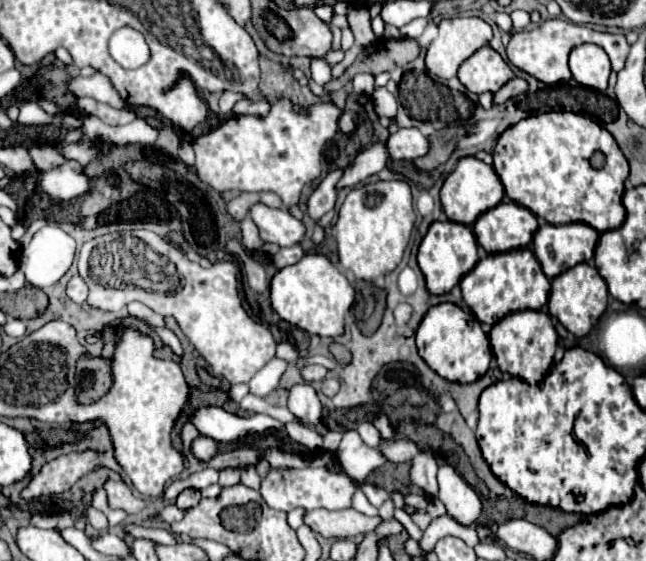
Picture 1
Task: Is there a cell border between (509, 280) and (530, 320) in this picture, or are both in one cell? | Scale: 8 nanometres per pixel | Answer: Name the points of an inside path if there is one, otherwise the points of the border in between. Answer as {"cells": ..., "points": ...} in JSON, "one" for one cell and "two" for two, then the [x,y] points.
{"cells":"two","points":[[492,326],[495,325],[497,321],[503,319],[505,315],[509,315],[509,313],[514,313],[515,311],[524,311],[525,309],[545,309]]}

